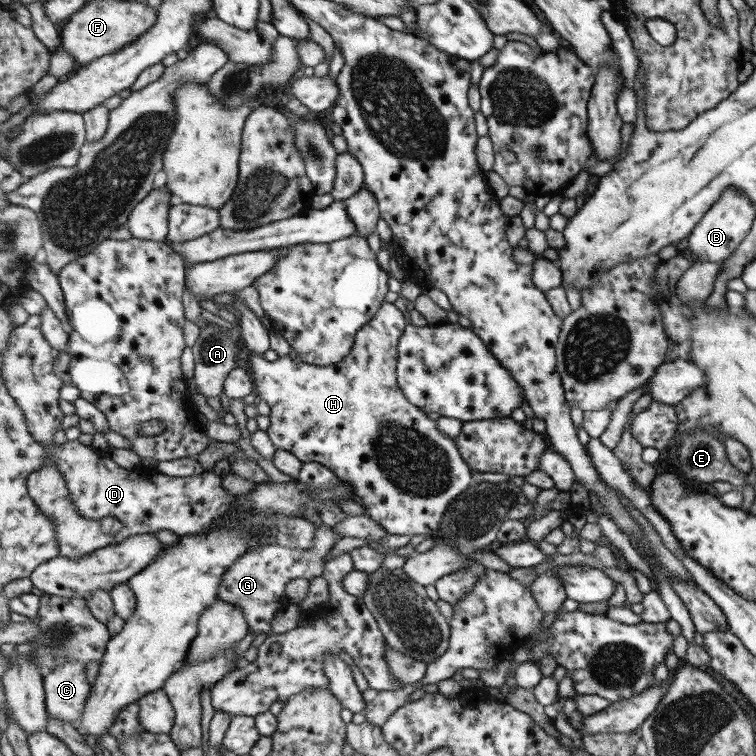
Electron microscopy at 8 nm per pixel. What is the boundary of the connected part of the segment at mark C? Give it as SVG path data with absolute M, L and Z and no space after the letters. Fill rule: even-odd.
M67 661L61 667L55 667L44 682L50 716L78 724L92 693L85 665L79 661Z

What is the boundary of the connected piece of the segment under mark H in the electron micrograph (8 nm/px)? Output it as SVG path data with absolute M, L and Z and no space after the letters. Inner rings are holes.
M383 303L383 308L379 309L375 318L371 320L361 332L358 333L354 348L350 354L341 362L329 366L317 366L302 360L293 360L293 358L279 357L277 362L269 362L264 356L259 354L248 354L246 356L247 368L250 372L253 382L256 384L258 392L257 398L265 400L271 408L271 426L268 433L277 449L289 450L296 454L304 463L320 462L327 468L330 468L339 479L349 481L355 488L356 494L360 497L361 504L365 507L372 520L379 525L383 525L386 531L391 535L422 535L427 536L428 533L437 530L450 504L466 490L470 489L473 480L471 467L467 464L466 459L460 453L457 440L451 438L448 434L438 429L436 420L431 420L427 416L426 410L411 404L407 400L406 394L398 383L398 346L402 334L407 329L407 318L403 311L399 310L393 303Z

